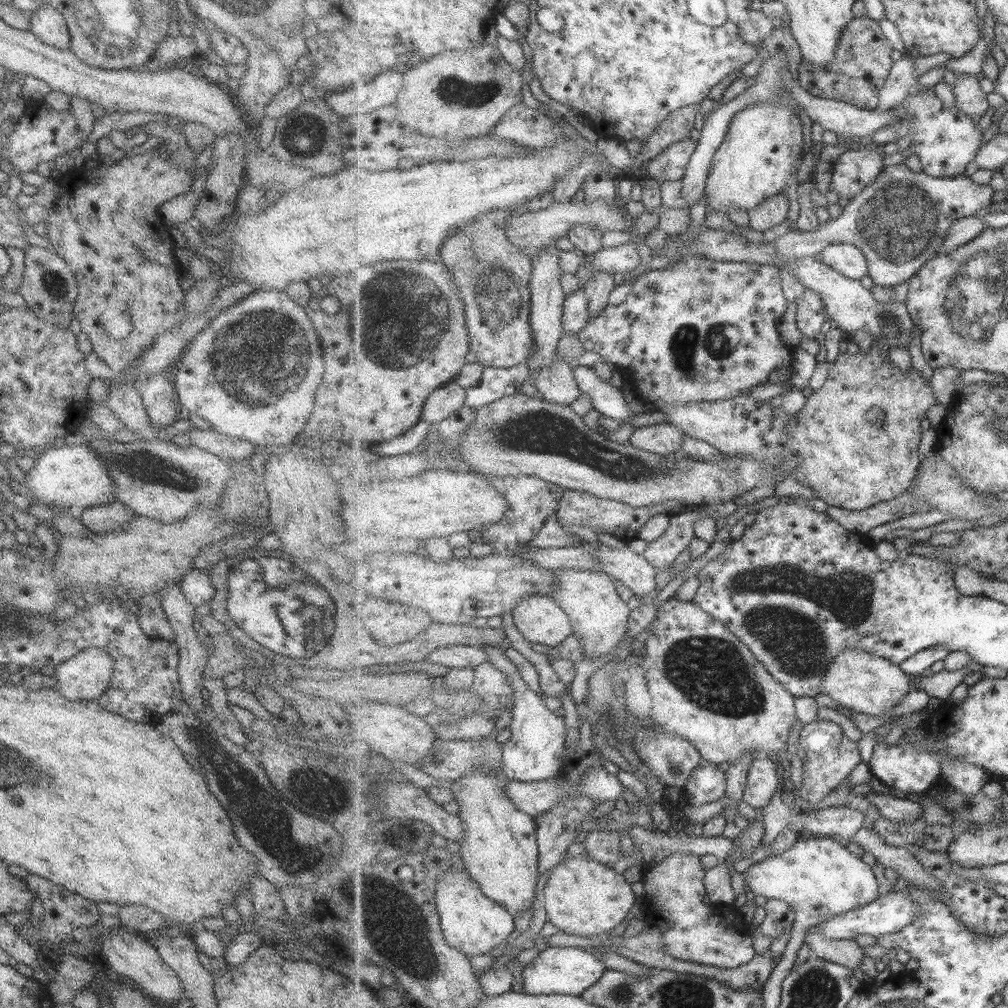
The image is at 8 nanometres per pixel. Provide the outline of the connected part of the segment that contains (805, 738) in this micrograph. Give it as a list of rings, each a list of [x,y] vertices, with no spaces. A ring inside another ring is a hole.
[[[817,720],[809,725],[804,725],[798,742],[806,752],[806,759],[802,766],[803,781],[800,791],[796,792],[802,809],[807,804],[815,804],[815,802],[821,802],[823,798],[827,798],[831,794],[831,790],[841,786],[851,772],[855,770],[855,766],[862,763],[857,742],[847,738],[843,734],[841,726],[829,720]]]

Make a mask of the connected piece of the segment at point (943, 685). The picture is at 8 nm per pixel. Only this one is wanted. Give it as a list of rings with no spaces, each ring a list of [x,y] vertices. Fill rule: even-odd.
[[[971,661],[963,670],[957,670],[957,672],[943,669],[931,676],[913,677],[913,687],[923,689],[929,695],[946,702],[947,698],[953,694],[953,690],[957,688],[957,684],[961,684],[965,680],[965,676],[977,671],[985,674],[988,670],[983,664]]]

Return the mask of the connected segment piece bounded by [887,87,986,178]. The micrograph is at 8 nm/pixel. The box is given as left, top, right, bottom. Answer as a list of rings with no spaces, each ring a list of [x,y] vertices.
[[[919,87],[909,98],[905,98],[899,106],[891,108],[891,111],[897,111],[904,118],[901,123],[894,123],[887,127],[892,127],[899,138],[910,134],[913,140],[908,147],[910,154],[916,154],[922,163],[923,172],[933,175],[937,178],[953,178],[965,174],[967,166],[971,164],[971,160],[975,161],[979,150],[983,144],[983,131],[986,125],[973,121],[967,114],[964,114],[957,106],[945,108],[943,100],[937,96],[933,89]]]

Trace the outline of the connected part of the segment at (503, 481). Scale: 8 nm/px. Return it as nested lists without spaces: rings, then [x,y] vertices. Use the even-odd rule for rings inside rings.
[[[477,472],[475,474],[490,480],[492,486],[497,488],[508,500],[508,510],[505,512],[505,516],[499,520],[500,522],[485,526],[479,531],[479,535],[483,537],[480,540],[481,543],[490,545],[494,552],[501,555],[513,554],[520,550],[521,544],[526,545],[530,540],[533,540],[545,526],[547,518],[557,514],[560,501],[566,492],[566,489],[558,484],[525,474],[509,477],[493,477]]]

